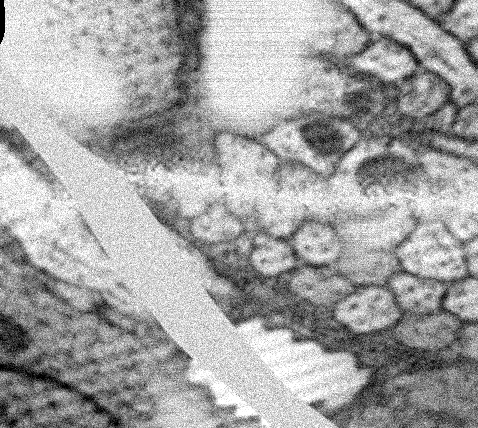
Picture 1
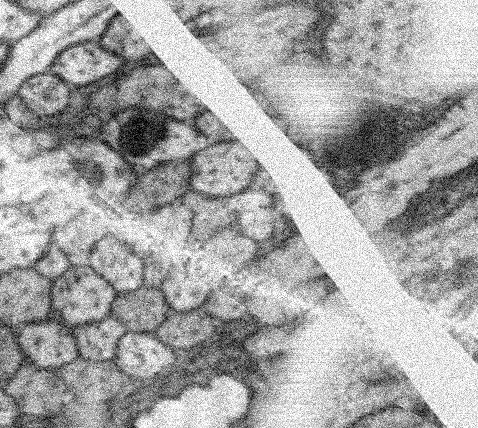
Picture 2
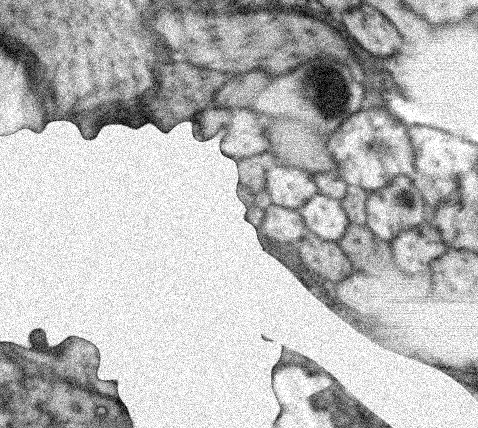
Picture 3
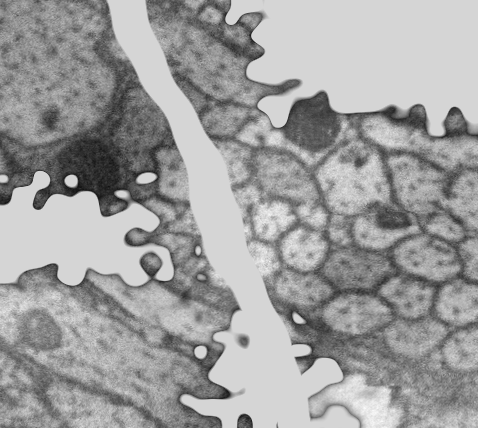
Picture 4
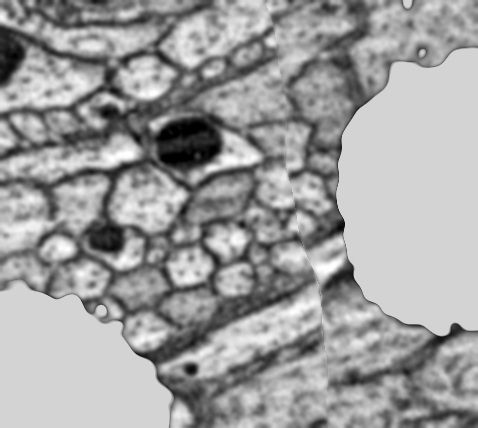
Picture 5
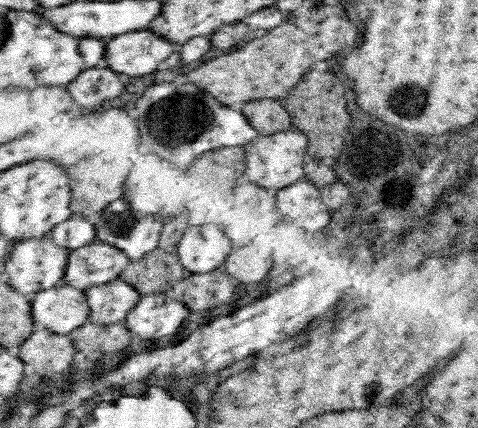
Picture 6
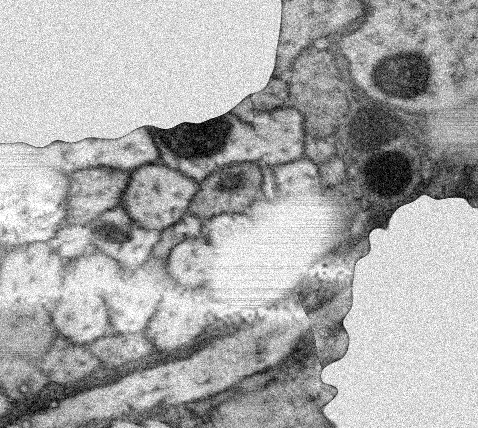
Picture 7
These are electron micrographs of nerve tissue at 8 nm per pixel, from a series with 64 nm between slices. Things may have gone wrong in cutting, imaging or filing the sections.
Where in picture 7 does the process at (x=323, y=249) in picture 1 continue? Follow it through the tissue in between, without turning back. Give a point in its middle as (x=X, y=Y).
(x=195, y=261)

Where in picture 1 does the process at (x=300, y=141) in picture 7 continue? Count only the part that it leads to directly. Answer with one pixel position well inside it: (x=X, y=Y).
(x=243, y=163)

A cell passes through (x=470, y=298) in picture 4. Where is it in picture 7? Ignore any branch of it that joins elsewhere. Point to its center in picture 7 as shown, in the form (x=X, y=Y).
(x=85, y=318)

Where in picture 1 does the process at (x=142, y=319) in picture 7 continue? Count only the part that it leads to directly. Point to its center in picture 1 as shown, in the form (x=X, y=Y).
(x=413, y=294)

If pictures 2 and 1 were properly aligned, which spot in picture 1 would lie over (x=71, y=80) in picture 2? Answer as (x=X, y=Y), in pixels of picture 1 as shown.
(x=393, y=76)

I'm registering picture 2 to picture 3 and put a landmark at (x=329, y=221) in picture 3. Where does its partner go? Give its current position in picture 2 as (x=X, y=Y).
(x=185, y=288)

